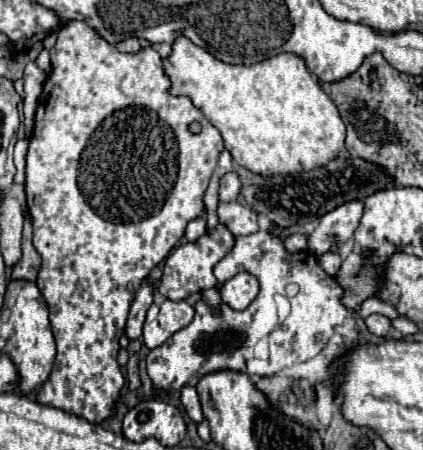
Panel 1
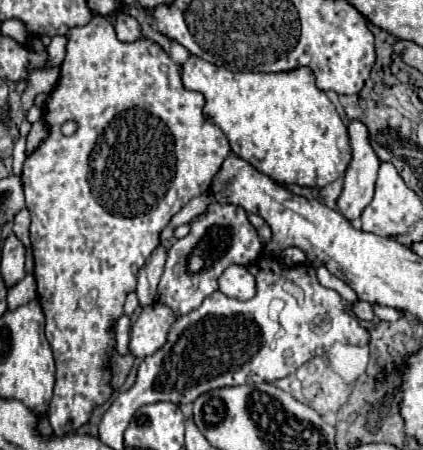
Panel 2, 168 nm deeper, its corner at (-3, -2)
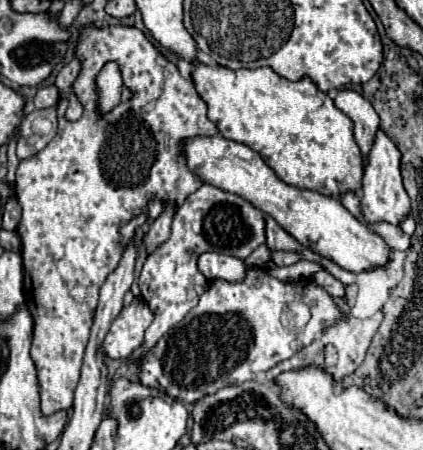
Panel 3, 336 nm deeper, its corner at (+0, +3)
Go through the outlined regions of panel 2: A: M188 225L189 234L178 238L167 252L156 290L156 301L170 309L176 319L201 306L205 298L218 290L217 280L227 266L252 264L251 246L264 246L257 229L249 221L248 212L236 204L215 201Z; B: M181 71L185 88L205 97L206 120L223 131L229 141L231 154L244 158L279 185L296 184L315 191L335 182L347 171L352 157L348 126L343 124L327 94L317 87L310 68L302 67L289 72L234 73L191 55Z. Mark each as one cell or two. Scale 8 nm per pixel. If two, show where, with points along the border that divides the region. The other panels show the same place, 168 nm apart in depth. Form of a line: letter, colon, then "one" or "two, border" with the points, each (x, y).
A: one
B: one

